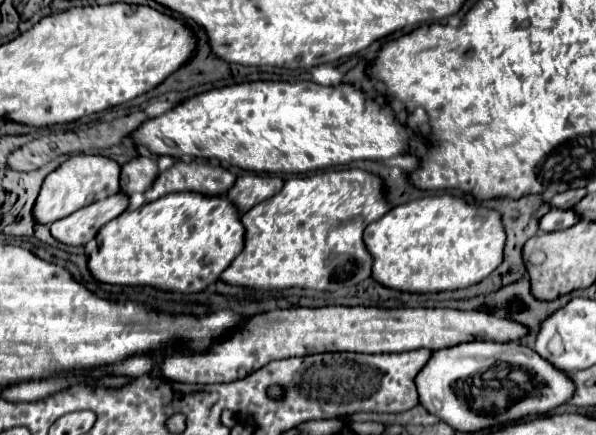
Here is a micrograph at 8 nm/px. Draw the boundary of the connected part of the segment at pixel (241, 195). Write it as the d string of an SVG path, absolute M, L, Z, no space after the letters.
M244 173L236 179L228 197L234 201L240 213L250 211L254 205L270 199L284 187L284 179L278 175L258 175L258 173Z

